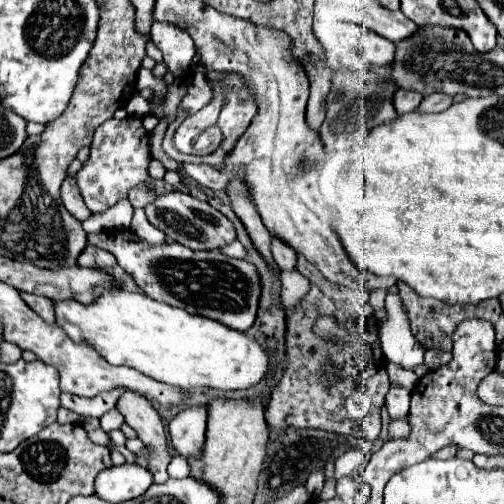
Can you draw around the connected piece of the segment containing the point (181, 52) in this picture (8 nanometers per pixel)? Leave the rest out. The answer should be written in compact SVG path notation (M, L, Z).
M155 20L151 24L149 38L163 52L163 62L167 64L169 72L181 76L191 66L191 60L195 56L195 44L185 30L175 24Z

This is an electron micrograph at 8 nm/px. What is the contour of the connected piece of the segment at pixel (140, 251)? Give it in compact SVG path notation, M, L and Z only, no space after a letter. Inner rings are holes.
M109 232L89 234L87 240L89 244L111 252L117 258L117 264L141 286L149 298L213 318L239 332L245 332L253 326L261 298L261 280L257 268L247 260L229 258L221 252L195 252L175 242L155 246L139 238L137 242L121 240Z

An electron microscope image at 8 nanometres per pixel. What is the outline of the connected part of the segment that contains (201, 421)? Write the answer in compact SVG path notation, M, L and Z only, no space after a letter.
M189 408L177 414L169 422L169 436L177 456L189 460L199 458L203 444L205 444L205 424L207 424L207 410L205 408Z

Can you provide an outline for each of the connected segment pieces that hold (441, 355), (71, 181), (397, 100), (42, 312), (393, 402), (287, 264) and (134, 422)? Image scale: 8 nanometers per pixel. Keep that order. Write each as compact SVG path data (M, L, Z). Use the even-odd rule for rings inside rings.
M427 350L425 352L425 364L435 370L435 368L441 368L443 364L447 364L451 360L451 354L449 352L441 352L441 350Z
M75 160L75 162L69 166L67 178L65 178L63 186L61 186L61 200L63 200L65 208L69 210L69 214L75 216L75 218L79 218L79 222L87 220L87 218L91 216L91 210L85 206L85 202L83 202L83 198L81 198L81 192L79 192L79 188L77 188L77 180L75 180L77 172L81 170L81 166L83 166L83 164L81 164L79 160Z
M395 90L395 96L393 96L393 106L397 110L397 114L407 114L407 112L413 112L419 102L423 100L423 94L415 92L415 90Z
M21 292L21 298L45 320L45 322L55 322L55 308L53 308L53 302L49 298L39 298L35 294L27 294L27 292Z
M391 388L385 396L385 408L389 412L391 418L401 418L407 416L409 412L409 400L411 400L411 392L405 388Z
M271 236L271 254L273 260L277 262L277 266L281 270L295 270L297 266L297 254L293 252L293 248L289 244L283 244L283 240L279 240L277 236Z
M133 392L119 398L117 410L125 416L125 422L139 434L139 440L147 446L147 468L153 474L153 482L163 484L169 478L167 466L171 462L171 454L157 410L149 404L149 400Z

